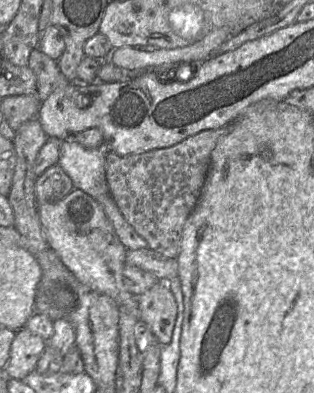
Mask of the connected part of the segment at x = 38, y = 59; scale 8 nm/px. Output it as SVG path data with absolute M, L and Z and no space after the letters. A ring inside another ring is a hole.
M38 48L29 55L28 65L37 79L37 95L44 101L56 88L73 83L68 81L60 72L57 61L51 59Z

